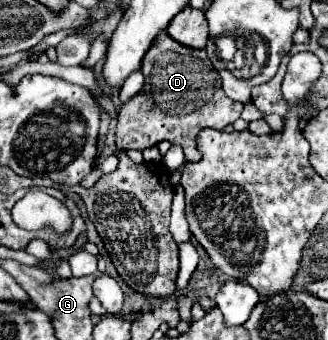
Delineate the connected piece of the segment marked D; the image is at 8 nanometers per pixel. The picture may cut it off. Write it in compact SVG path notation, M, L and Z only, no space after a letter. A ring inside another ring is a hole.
M160 33L144 55L142 73L144 87L132 99L128 99L118 113L118 149L146 149L162 141L170 141L184 147L186 161L200 161L202 153L196 147L198 133L208 127L222 131L242 113L242 103L232 101L222 91L218 71L214 65L210 65L206 51L184 47L166 33Z

